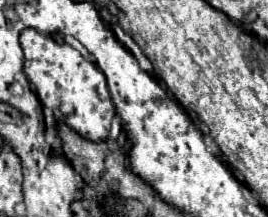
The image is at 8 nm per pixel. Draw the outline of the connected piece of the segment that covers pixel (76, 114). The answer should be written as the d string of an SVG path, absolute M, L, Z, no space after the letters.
M25 27L21 31L19 43L25 55L25 73L35 87L43 107L51 109L57 121L65 123L81 137L97 143L105 141L109 135L111 119L115 115L115 107L109 97L103 71L91 61L87 61L73 47L57 43L51 35L45 35L33 27Z

